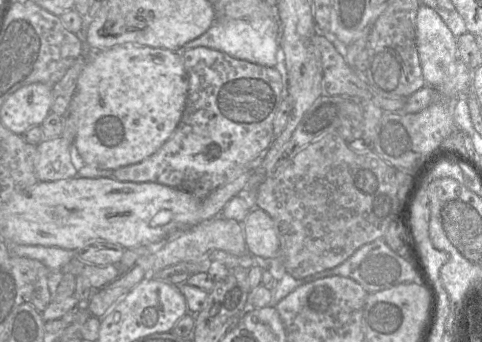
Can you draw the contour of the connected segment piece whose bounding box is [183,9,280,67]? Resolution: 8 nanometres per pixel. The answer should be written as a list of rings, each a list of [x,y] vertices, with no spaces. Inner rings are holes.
[[[277,9],[275,17],[268,17],[264,19],[236,19],[228,20],[227,22],[214,22],[212,26],[200,37],[188,42],[184,45],[183,51],[187,49],[194,49],[197,47],[211,48],[232,58],[245,60],[265,67],[275,67],[276,52],[280,43],[280,23],[277,18]]]

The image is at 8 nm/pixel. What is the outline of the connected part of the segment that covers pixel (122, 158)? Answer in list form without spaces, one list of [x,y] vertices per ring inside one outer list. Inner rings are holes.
[[[133,44],[92,51],[70,105],[78,123],[74,145],[84,164],[115,170],[154,154],[177,127],[187,93],[188,76],[181,52]]]

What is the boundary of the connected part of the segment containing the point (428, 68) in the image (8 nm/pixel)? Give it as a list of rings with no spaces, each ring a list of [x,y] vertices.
[[[420,5],[416,16],[416,45],[427,86],[439,86],[457,58],[456,37],[440,16]]]

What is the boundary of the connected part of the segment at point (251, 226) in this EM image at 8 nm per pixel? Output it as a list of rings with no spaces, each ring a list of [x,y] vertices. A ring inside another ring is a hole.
[[[253,208],[242,222],[247,252],[252,256],[275,258],[280,255],[280,240],[273,219],[262,209]]]

